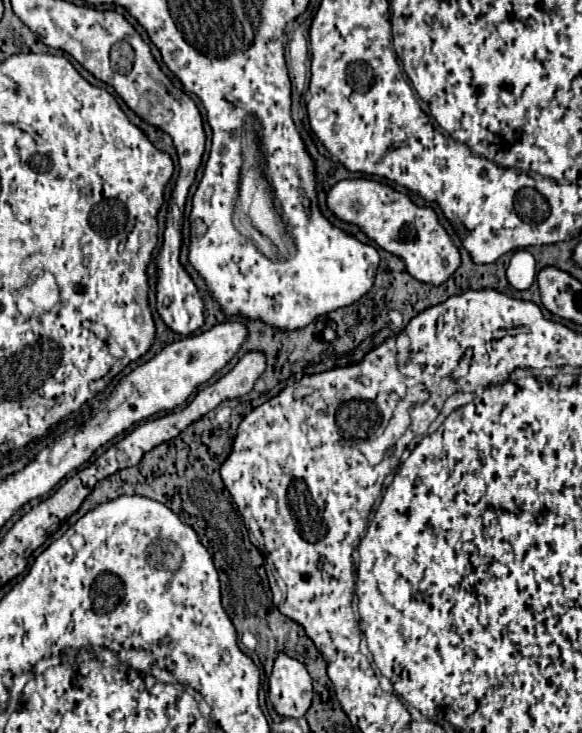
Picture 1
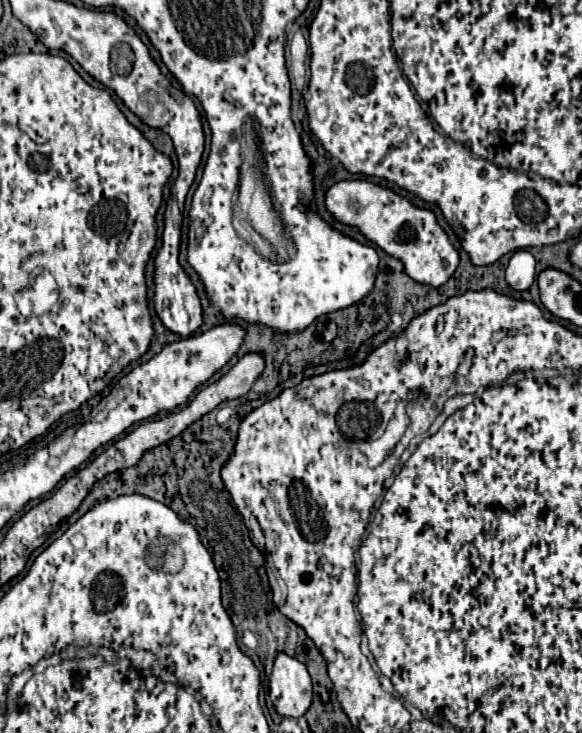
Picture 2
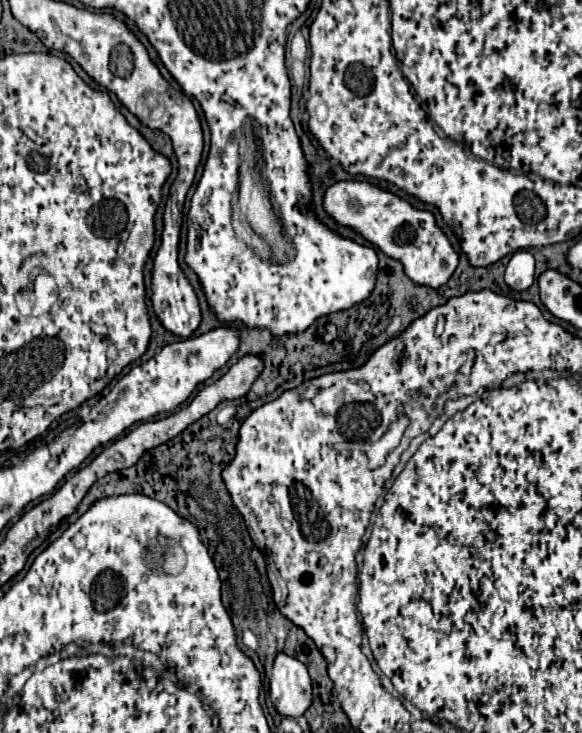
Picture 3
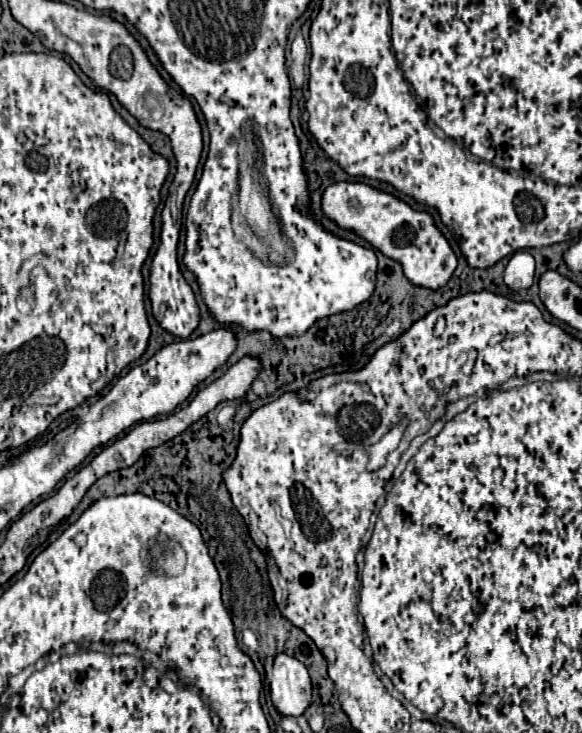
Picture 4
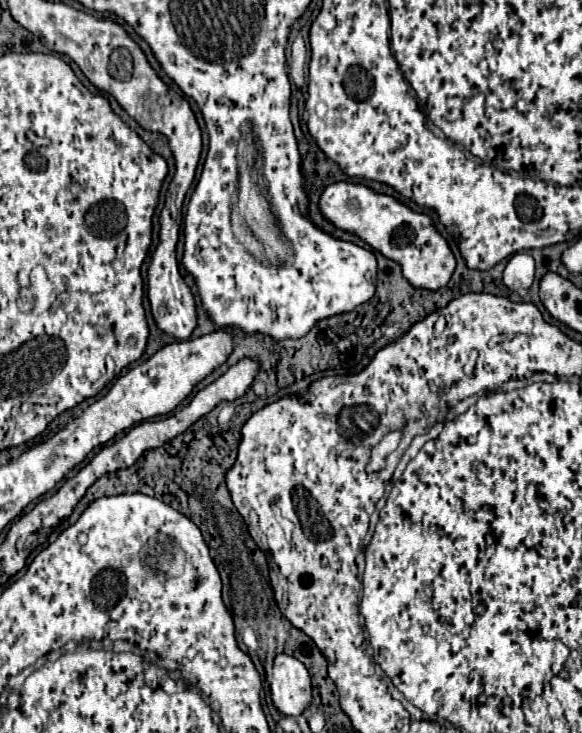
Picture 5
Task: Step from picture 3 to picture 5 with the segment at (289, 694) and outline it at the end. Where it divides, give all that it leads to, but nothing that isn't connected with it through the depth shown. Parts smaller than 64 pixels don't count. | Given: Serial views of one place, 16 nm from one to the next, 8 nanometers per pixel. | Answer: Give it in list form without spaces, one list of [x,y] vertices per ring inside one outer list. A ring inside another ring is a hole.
[[[288,654],[274,658],[270,698],[280,714],[300,716],[312,700],[312,684],[306,666]]]

